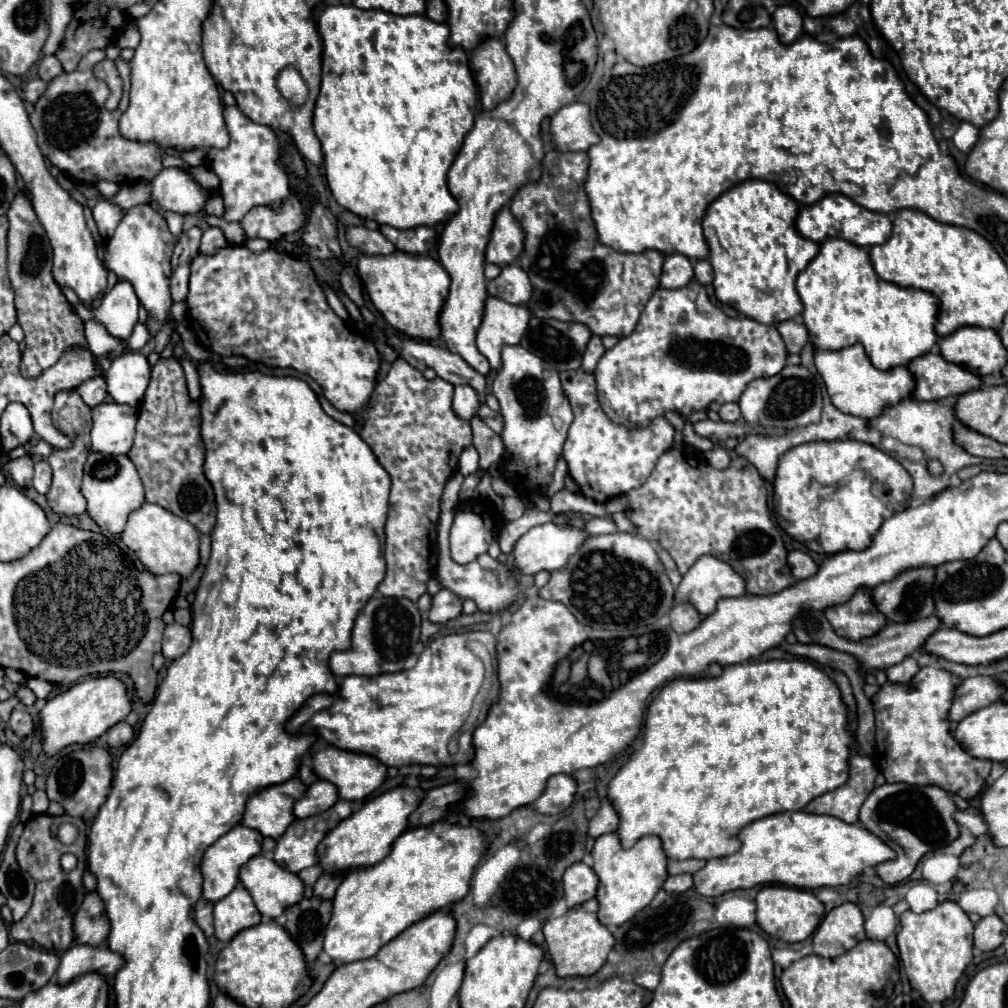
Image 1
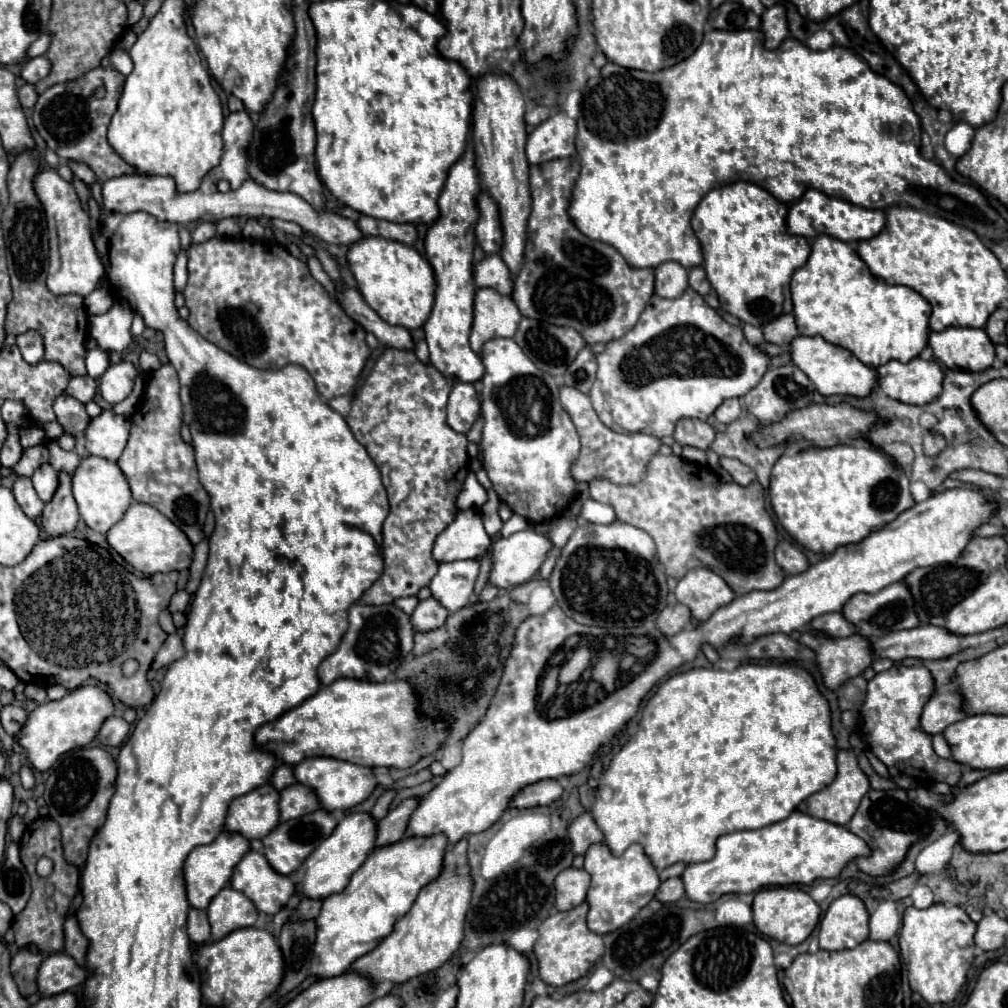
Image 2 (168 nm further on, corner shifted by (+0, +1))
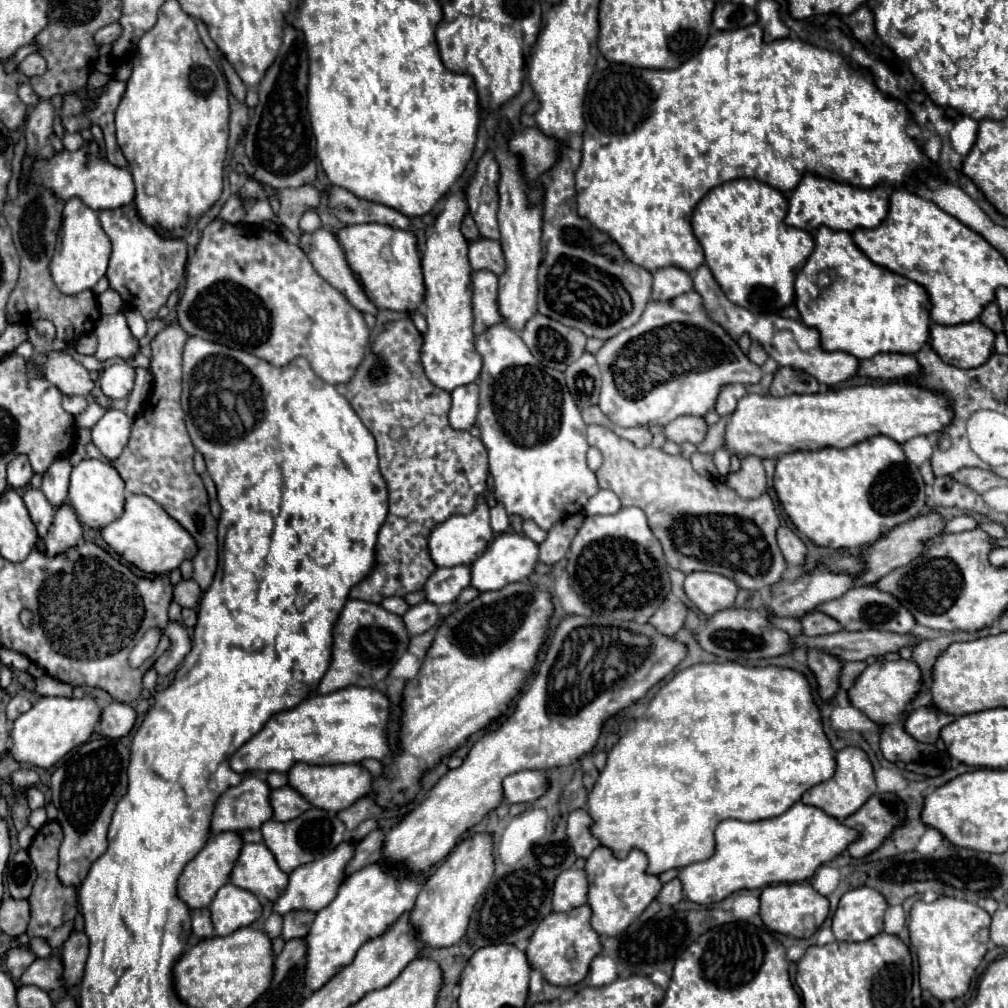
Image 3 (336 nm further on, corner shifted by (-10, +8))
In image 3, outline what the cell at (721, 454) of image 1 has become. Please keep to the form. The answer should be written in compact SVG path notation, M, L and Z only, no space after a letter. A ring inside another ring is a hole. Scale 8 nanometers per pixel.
M742 456L740 470L736 474L728 474L724 484L736 490L744 498L756 498L766 490L766 472L762 460L756 456Z

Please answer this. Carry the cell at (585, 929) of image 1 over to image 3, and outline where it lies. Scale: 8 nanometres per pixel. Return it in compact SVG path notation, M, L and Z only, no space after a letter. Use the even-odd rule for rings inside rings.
M578 906L570 912L550 912L536 928L526 950L528 962L538 968L550 984L574 986L586 978L590 962L602 952L600 936L590 926L590 906Z

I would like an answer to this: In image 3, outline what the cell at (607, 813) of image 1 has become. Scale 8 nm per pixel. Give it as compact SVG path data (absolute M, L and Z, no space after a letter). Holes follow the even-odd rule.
M574 810L568 818L568 838L574 846L574 852L582 858L588 858L592 850L600 844L600 840L592 834L590 826L594 824L592 816L586 810Z

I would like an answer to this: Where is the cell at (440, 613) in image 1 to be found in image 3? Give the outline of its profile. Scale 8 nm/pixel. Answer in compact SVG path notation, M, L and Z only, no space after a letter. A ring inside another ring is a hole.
M426 600L426 602L412 606L402 618L404 618L404 624L406 624L410 634L422 634L422 632L426 632L438 624L440 612L438 612L436 604Z

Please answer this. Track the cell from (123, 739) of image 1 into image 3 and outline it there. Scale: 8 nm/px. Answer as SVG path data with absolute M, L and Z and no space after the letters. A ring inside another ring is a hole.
M114 702L102 710L100 730L104 736L118 740L118 738L124 738L132 730L134 722L136 722L134 708L122 702Z

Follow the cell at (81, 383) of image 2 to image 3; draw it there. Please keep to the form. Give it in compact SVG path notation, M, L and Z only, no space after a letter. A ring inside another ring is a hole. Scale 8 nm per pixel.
M50 354L44 364L46 378L60 388L62 394L70 396L90 396L94 388L94 380L90 378L90 372L76 360L72 360L66 354Z

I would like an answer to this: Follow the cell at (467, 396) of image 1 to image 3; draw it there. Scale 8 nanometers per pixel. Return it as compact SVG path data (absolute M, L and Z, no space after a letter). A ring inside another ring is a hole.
M466 384L452 392L452 408L450 408L450 426L456 430L470 430L476 424L478 416L478 386Z

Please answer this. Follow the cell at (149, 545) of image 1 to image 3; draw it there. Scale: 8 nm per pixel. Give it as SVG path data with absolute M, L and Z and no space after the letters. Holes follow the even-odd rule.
M128 494L124 514L118 520L104 526L102 536L122 558L138 566L140 570L152 574L172 572L180 566L182 560L192 558L198 552L194 538L172 516L168 516L158 502L154 502L148 496Z

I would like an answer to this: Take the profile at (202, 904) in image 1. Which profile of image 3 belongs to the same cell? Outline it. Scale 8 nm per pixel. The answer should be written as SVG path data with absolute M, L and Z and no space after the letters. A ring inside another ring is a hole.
M208 908L192 910L192 932L198 938L210 938L210 936L214 936L214 926L212 926L210 910Z

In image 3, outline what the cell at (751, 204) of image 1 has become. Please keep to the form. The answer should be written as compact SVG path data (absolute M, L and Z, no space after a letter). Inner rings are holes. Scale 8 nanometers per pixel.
M736 178L712 188L696 206L692 214L692 228L700 240L706 256L706 264L712 270L716 282L722 286L724 294L742 308L758 314L778 314L782 308L794 304L794 280L796 272L804 266L804 260L812 254L814 238L806 230L792 228L784 222L788 214L786 196L756 180L756 178Z

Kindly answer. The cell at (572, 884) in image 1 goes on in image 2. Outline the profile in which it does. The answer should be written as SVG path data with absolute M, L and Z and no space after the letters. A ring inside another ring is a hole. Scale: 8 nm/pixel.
M568 867L554 879L554 891L556 891L556 903L554 907L558 911L570 911L584 903L586 891L590 885L590 875L584 869Z

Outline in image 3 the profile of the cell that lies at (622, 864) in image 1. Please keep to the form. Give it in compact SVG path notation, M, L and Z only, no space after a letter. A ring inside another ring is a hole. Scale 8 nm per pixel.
M598 846L586 860L586 874L590 882L588 892L588 904L592 908L592 928L598 934L616 936L622 930L630 926L644 910L646 906L656 898L656 894L662 888L662 882L658 876L650 876L646 872L648 858L642 850L630 850L626 858L616 858L610 848Z

